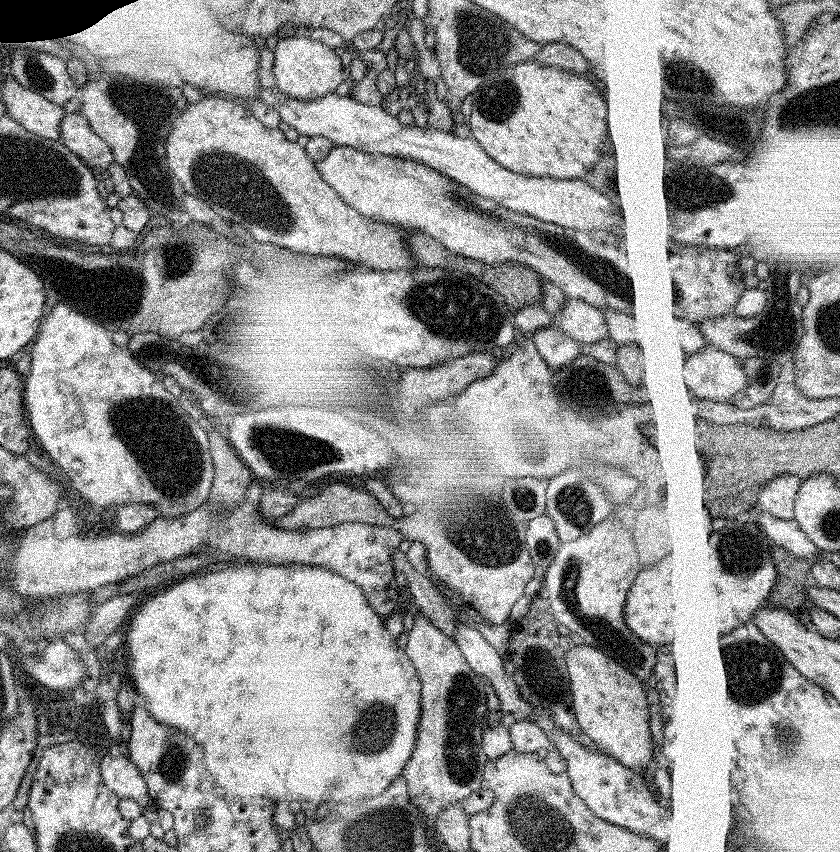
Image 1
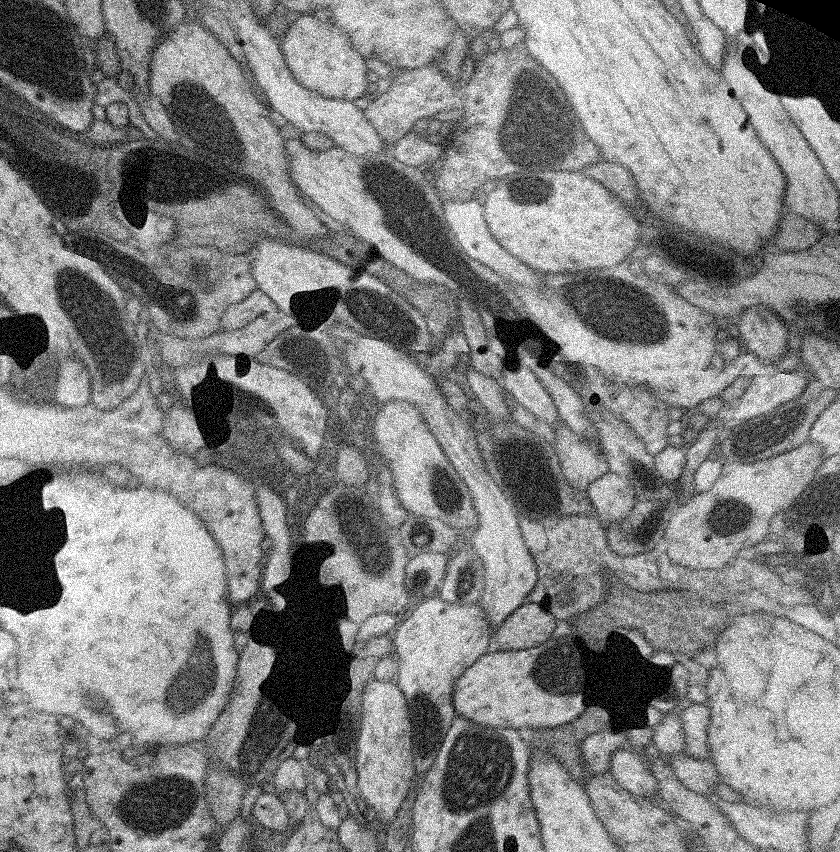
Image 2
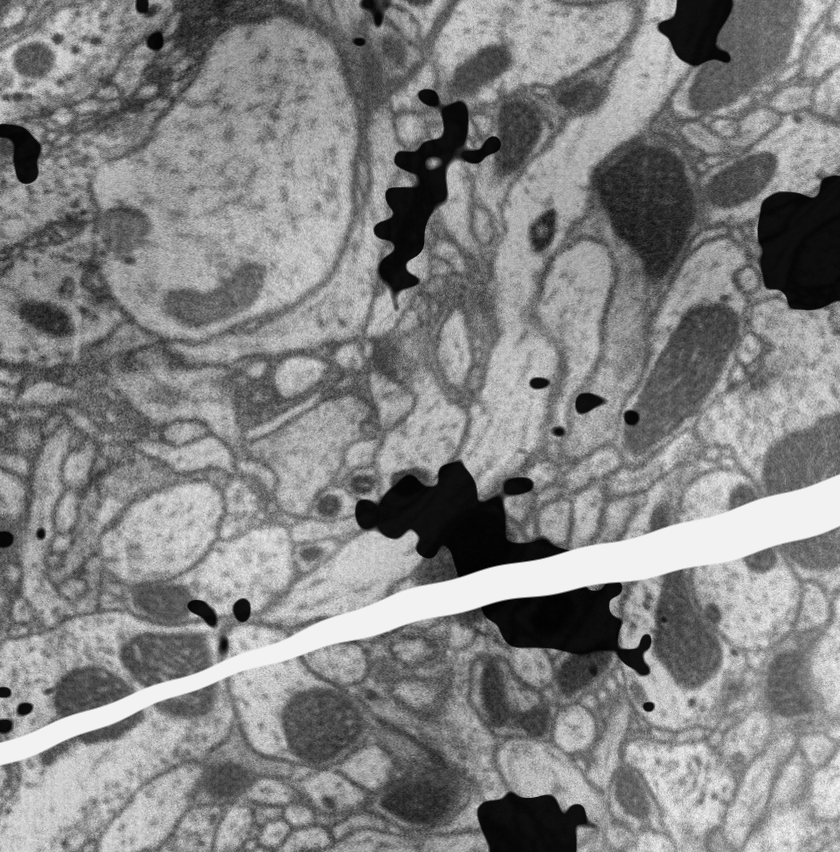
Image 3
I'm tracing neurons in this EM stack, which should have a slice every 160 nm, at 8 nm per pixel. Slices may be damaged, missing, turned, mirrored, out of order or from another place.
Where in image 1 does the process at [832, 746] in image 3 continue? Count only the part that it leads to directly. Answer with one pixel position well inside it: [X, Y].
[796, 18]

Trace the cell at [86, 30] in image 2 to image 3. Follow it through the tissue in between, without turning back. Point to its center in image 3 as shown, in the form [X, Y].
[828, 50]

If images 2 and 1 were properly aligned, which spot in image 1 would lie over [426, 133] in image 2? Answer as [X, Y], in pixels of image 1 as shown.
[396, 85]

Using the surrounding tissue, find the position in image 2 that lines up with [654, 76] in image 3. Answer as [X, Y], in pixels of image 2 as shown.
[54, 136]

